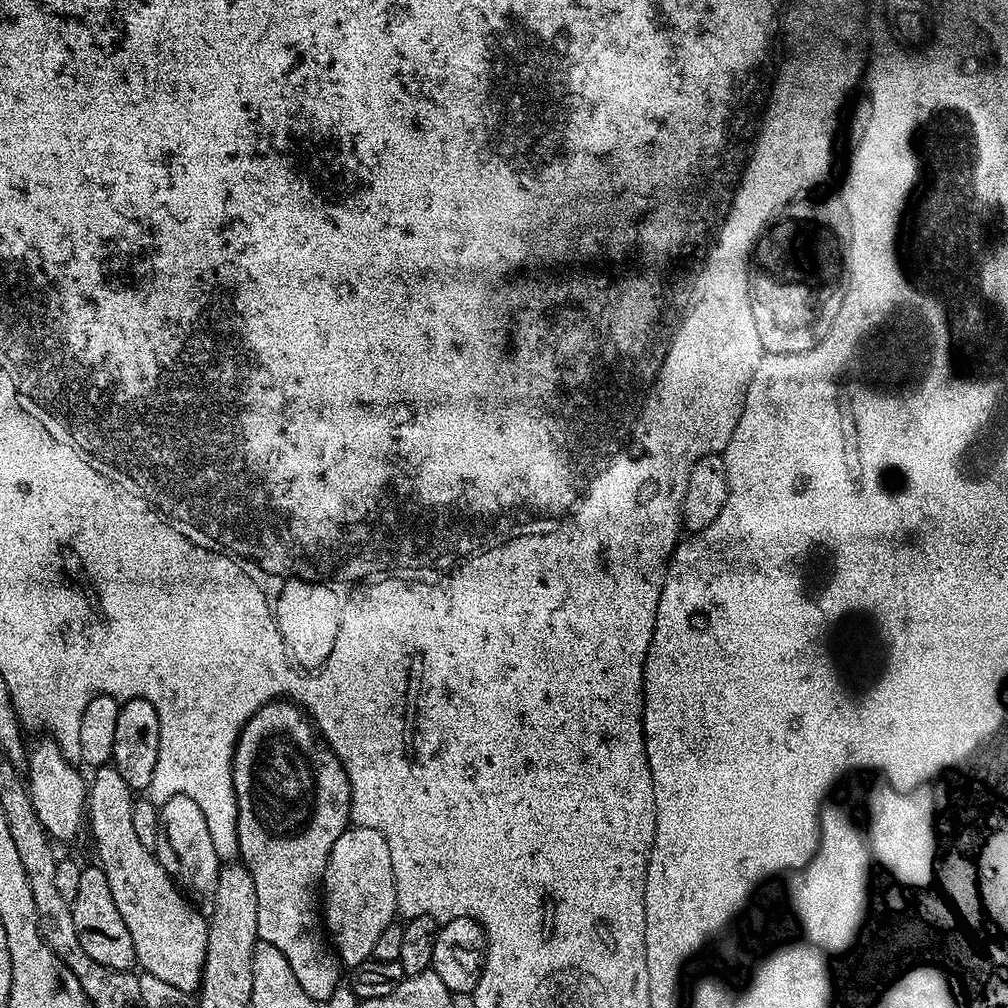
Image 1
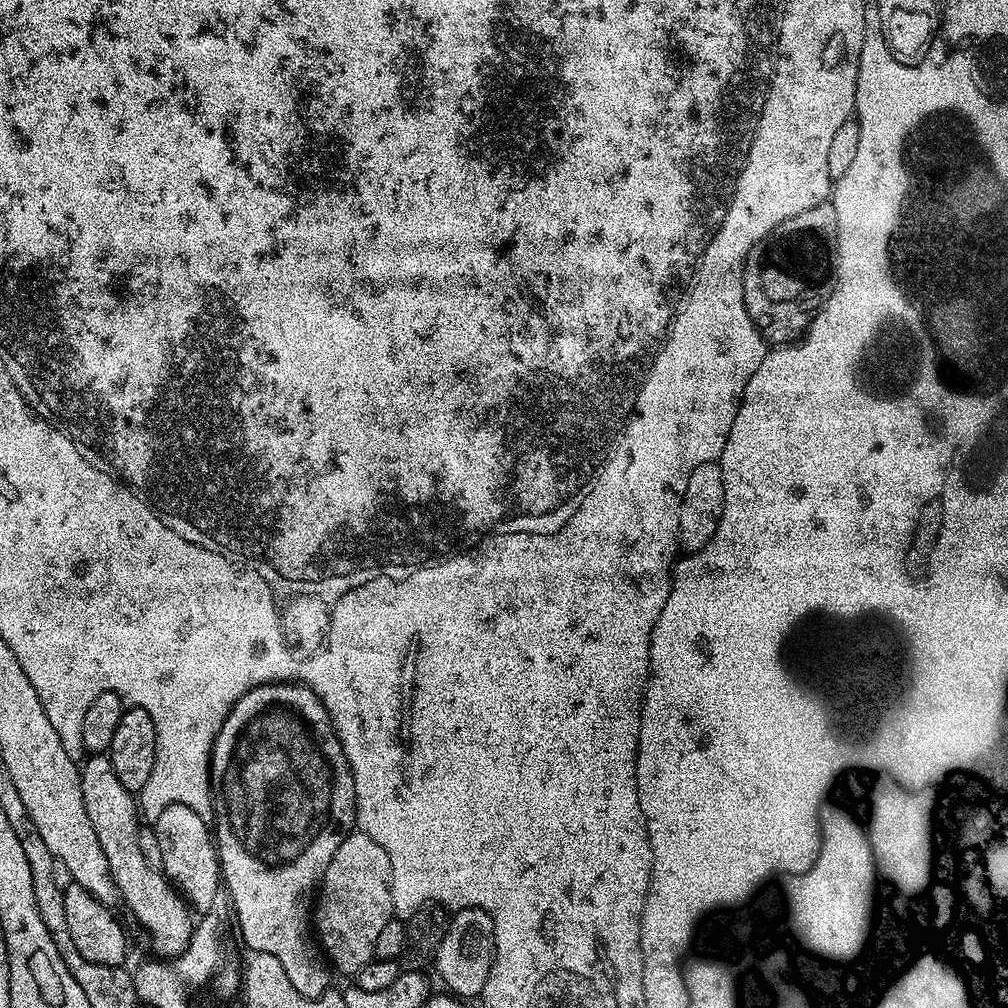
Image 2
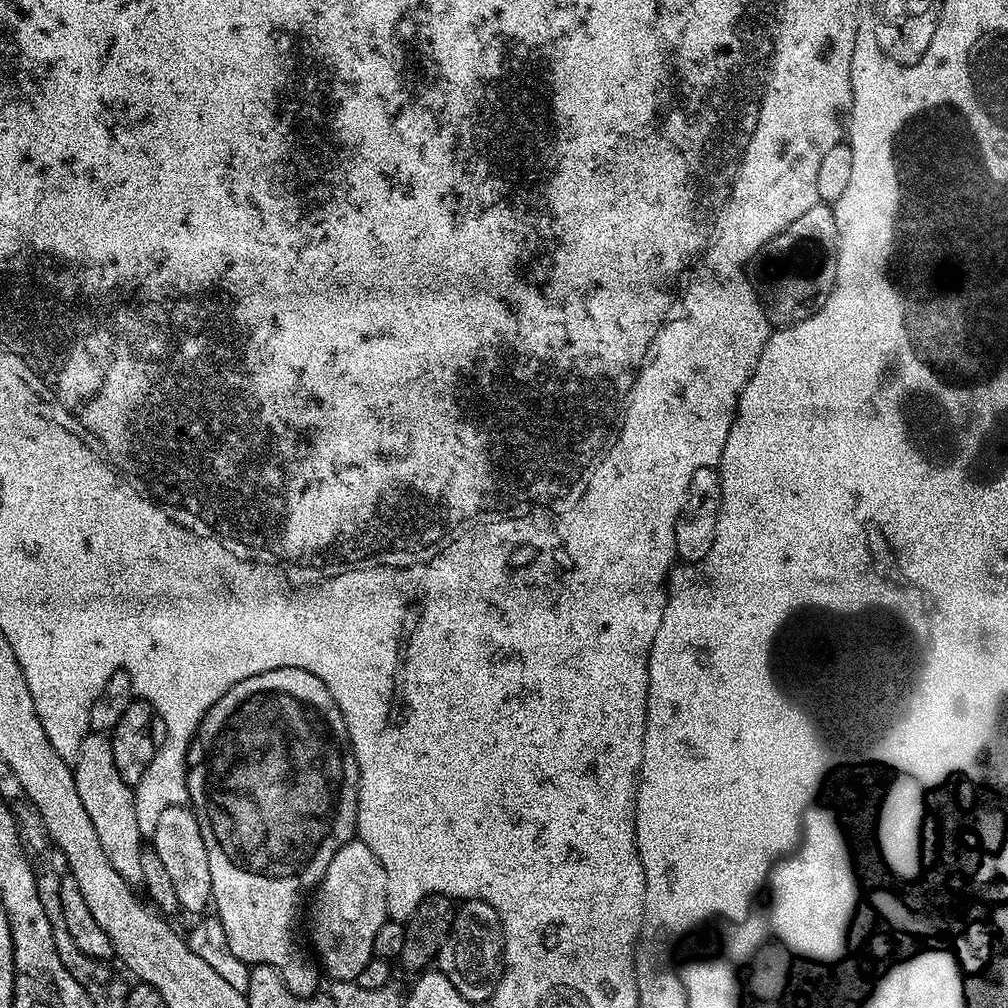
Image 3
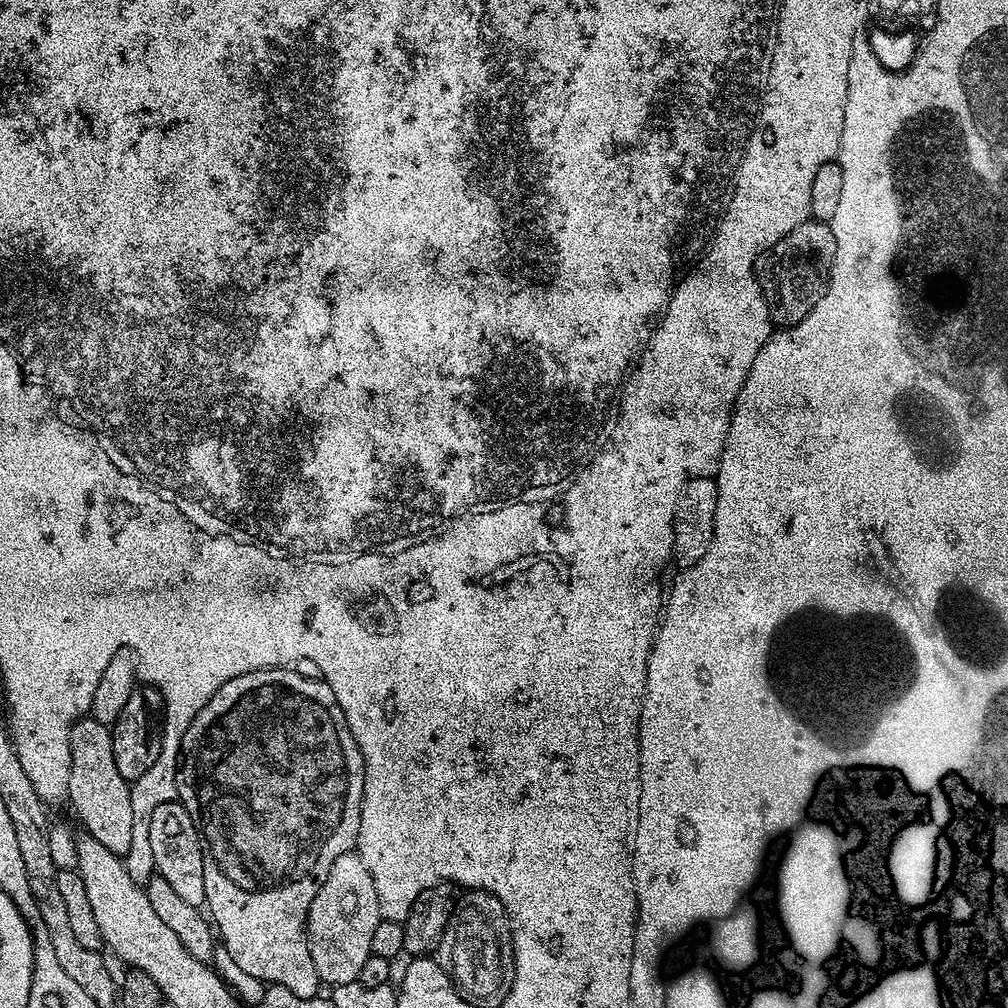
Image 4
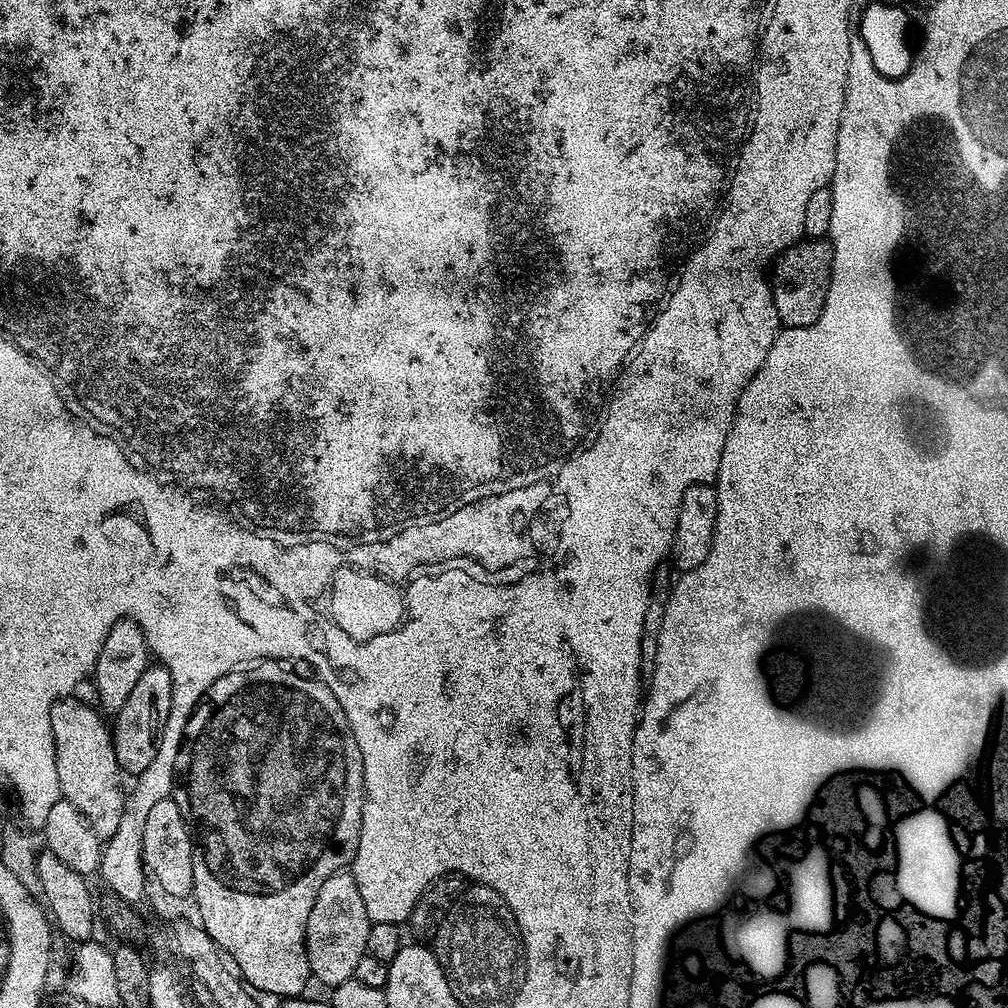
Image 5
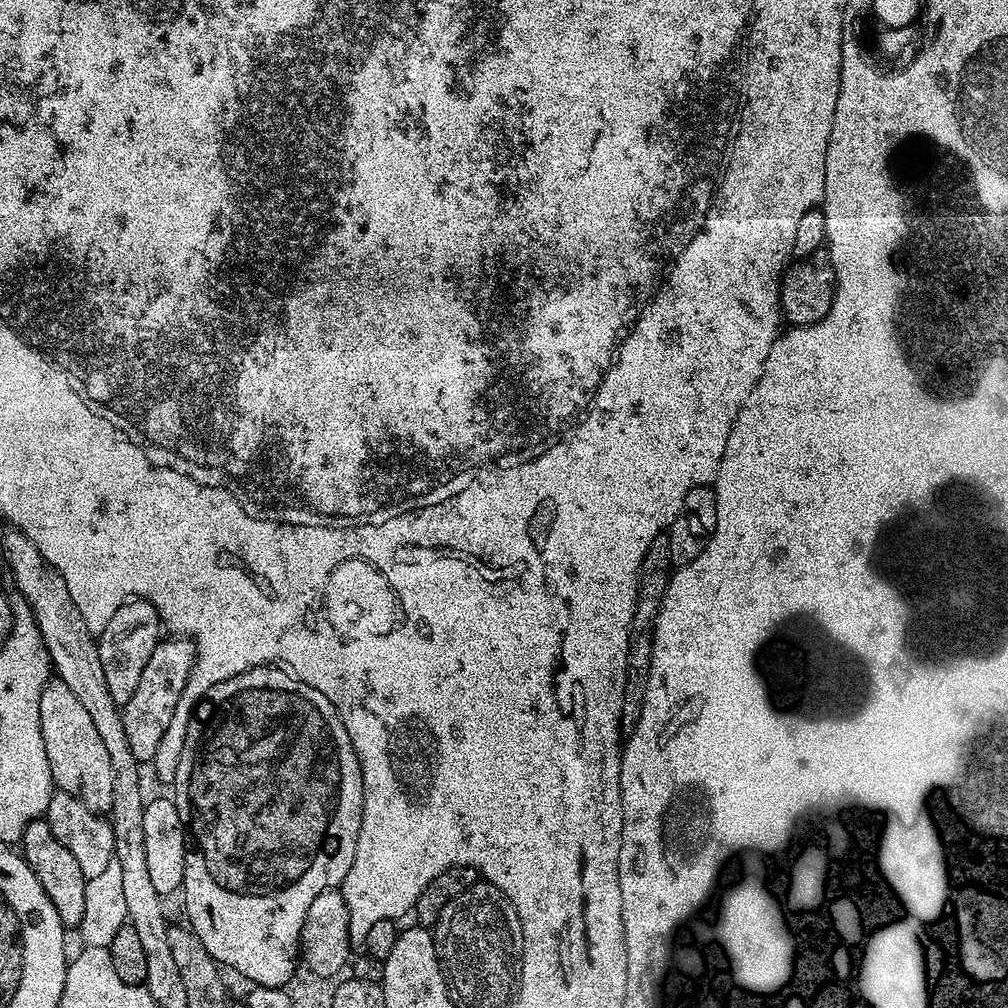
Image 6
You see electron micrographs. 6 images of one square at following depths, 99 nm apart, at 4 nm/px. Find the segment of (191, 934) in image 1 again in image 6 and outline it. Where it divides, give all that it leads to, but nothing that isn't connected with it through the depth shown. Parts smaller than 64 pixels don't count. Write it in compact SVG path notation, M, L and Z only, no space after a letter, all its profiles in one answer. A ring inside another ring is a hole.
M53 678L42 690L38 714L42 722L42 746L46 746L53 785L59 791L76 796L91 812L111 813L114 785L110 757L102 743L102 734L98 734L90 714L86 714L82 707L82 702L74 698L70 686L63 684L59 678Z

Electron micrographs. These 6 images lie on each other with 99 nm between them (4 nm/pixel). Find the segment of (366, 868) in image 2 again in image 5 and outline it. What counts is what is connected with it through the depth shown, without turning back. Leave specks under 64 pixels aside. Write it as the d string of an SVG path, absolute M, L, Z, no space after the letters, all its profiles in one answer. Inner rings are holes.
M351 871L336 872L318 890L318 898L314 902L314 910L310 910L308 919L308 939L306 951L308 953L308 965L315 979L320 979L327 986L335 986L353 979L358 962L368 951L368 939L373 923L366 914L366 905L362 902L362 894L358 894L356 879L352 877Z

